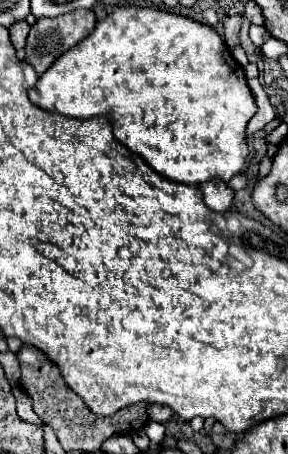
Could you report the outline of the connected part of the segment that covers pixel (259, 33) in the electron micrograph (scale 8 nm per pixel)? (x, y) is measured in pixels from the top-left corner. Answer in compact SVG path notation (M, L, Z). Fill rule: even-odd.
M251 25L251 29L249 29L249 39L253 41L253 45L255 45L255 47L261 47L261 45L269 39L269 33L265 31L265 27Z

